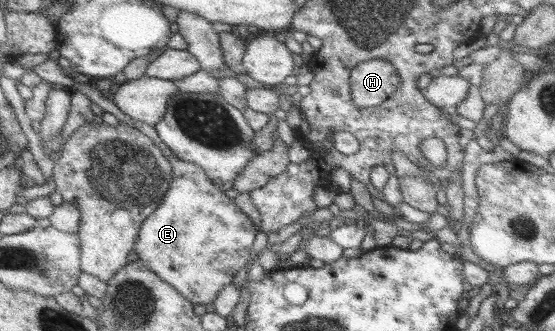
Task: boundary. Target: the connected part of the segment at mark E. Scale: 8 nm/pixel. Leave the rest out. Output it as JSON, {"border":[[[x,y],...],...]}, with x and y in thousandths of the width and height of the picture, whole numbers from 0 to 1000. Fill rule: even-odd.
{"border":[[[135,248],[132,272],[137,272],[155,287],[166,311],[184,323],[222,372],[229,372],[236,384],[249,390],[261,405],[276,432],[279,432],[305,480],[310,502],[314,535],[306,550],[306,565],[301,571],[290,616],[254,680],[250,707],[241,743],[243,761],[250,767],[250,789],[259,792],[268,816],[283,825],[290,846],[301,852],[319,873],[337,906],[348,918],[377,918],[384,912],[391,885],[405,864],[418,852],[420,834],[432,810],[445,801],[450,785],[452,749],[459,731],[459,710],[465,698],[456,686],[456,671],[431,631],[420,607],[405,583],[391,568],[369,532],[369,523],[350,495],[323,483],[286,417],[277,381],[240,363],[232,350],[225,350],[218,329],[204,308],[189,293],[178,272],[168,266],[166,251]]]}

